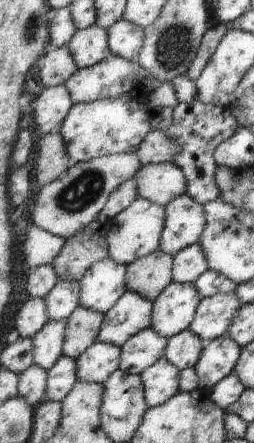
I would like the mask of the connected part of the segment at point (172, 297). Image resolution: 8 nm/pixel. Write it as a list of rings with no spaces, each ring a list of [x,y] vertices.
[[[171,282],[155,301],[152,301],[151,329],[161,337],[168,339],[186,330],[193,321],[197,306],[201,301],[201,296],[197,293],[193,283],[173,283]]]

